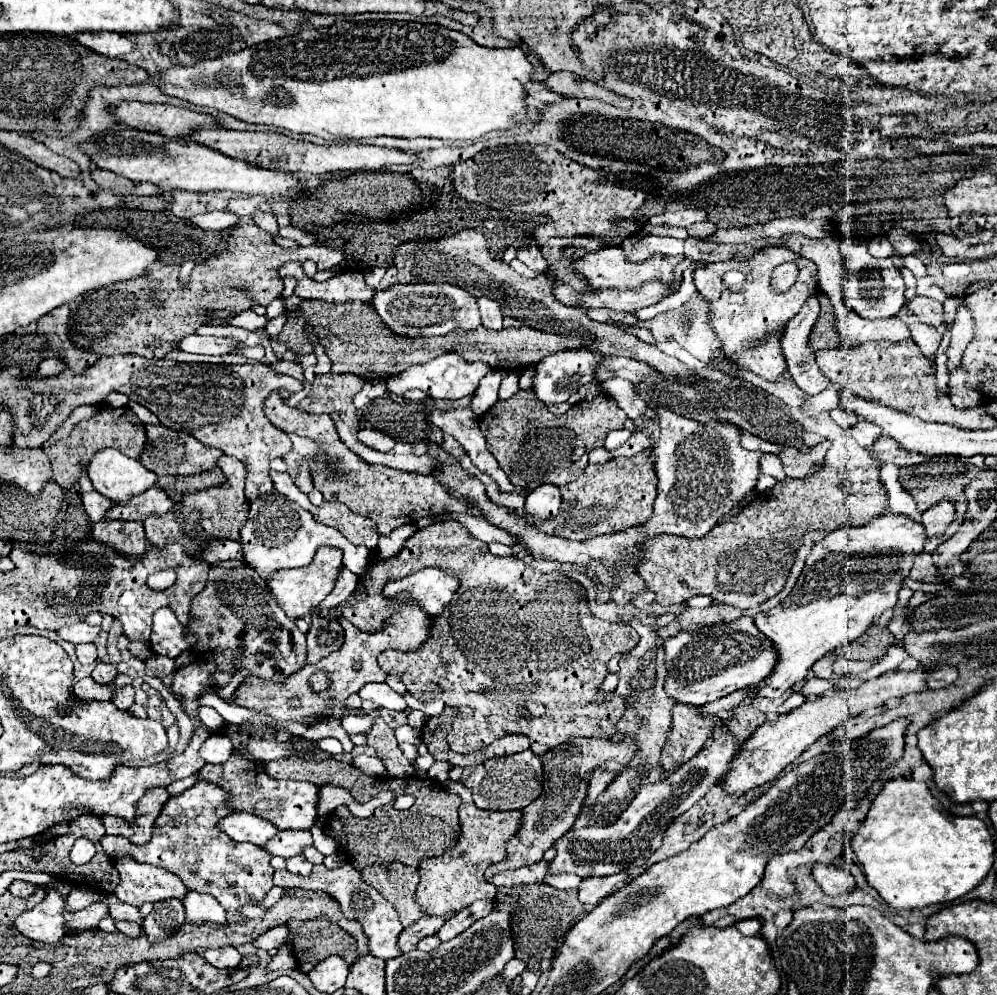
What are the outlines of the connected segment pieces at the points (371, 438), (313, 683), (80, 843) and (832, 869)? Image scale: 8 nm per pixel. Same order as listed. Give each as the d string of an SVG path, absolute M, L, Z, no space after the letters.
M360 430L358 438L366 446L370 446L374 450L380 450L380 452L390 452L394 448L394 444L396 444L392 436L384 434L384 432L378 432L378 430Z
M316 671L311 676L309 684L313 691L321 692L330 687L330 679L324 671Z
M79 838L74 843L70 852L70 858L76 865L83 865L88 863L96 852L94 844L86 839Z
M814 864L812 878L828 896L844 894L848 890L854 890L854 886L856 886L848 872L844 872L842 868L836 868L836 866L828 866L828 864Z

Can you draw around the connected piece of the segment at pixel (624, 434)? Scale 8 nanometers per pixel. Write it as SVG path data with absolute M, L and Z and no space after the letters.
M626 429L611 431L610 434L606 436L606 444L604 444L604 448L606 448L606 450L614 450L614 448L622 446L632 434L632 431Z

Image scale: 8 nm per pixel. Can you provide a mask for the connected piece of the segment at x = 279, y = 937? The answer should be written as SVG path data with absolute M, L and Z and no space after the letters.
M276 926L276 928L264 932L262 936L258 936L252 944L254 944L256 948L260 948L260 950L274 950L274 948L278 948L280 944L284 944L286 938L288 938L288 928L286 928L286 926Z

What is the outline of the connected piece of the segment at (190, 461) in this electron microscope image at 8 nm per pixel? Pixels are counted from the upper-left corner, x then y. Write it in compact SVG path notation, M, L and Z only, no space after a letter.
M146 426L146 446L142 450L140 462L152 470L158 476L188 476L188 474L200 474L204 470L210 470L216 466L218 458L222 456L220 450L208 448L190 434L178 432L178 430L168 430L166 426Z

